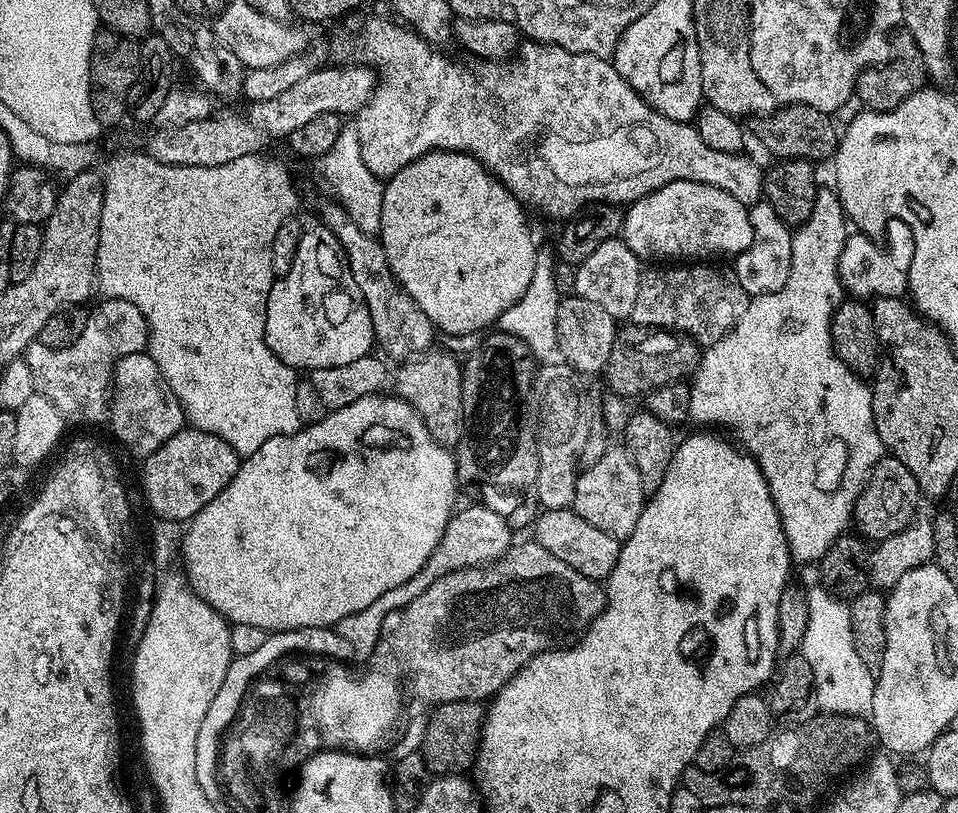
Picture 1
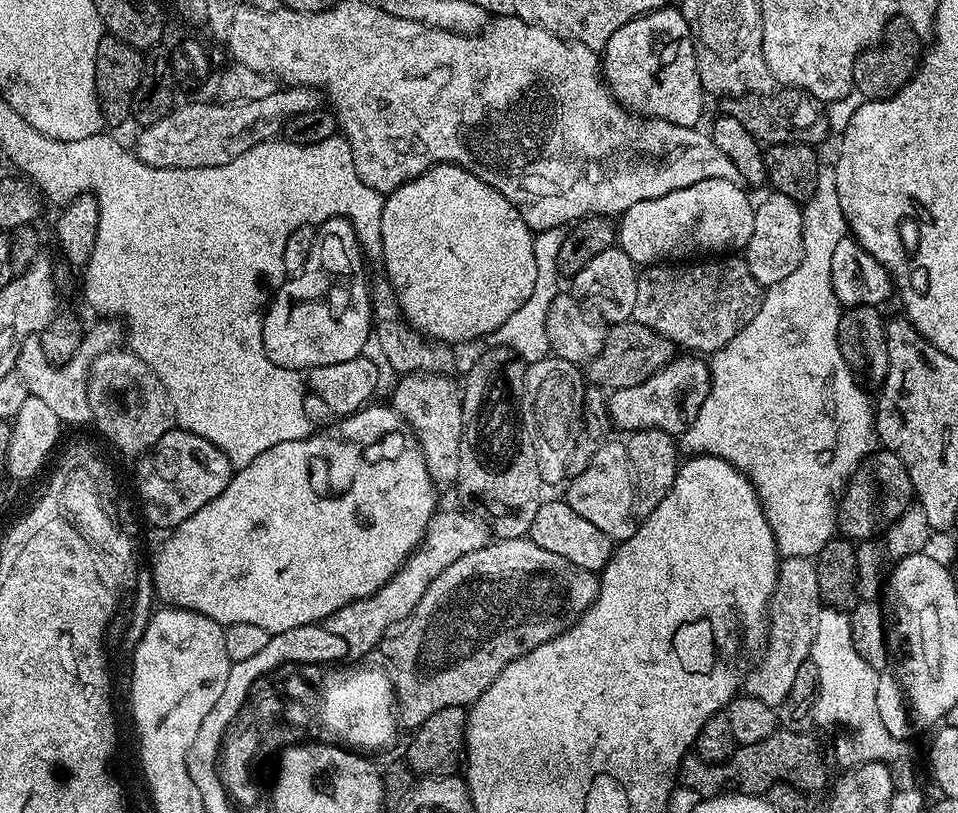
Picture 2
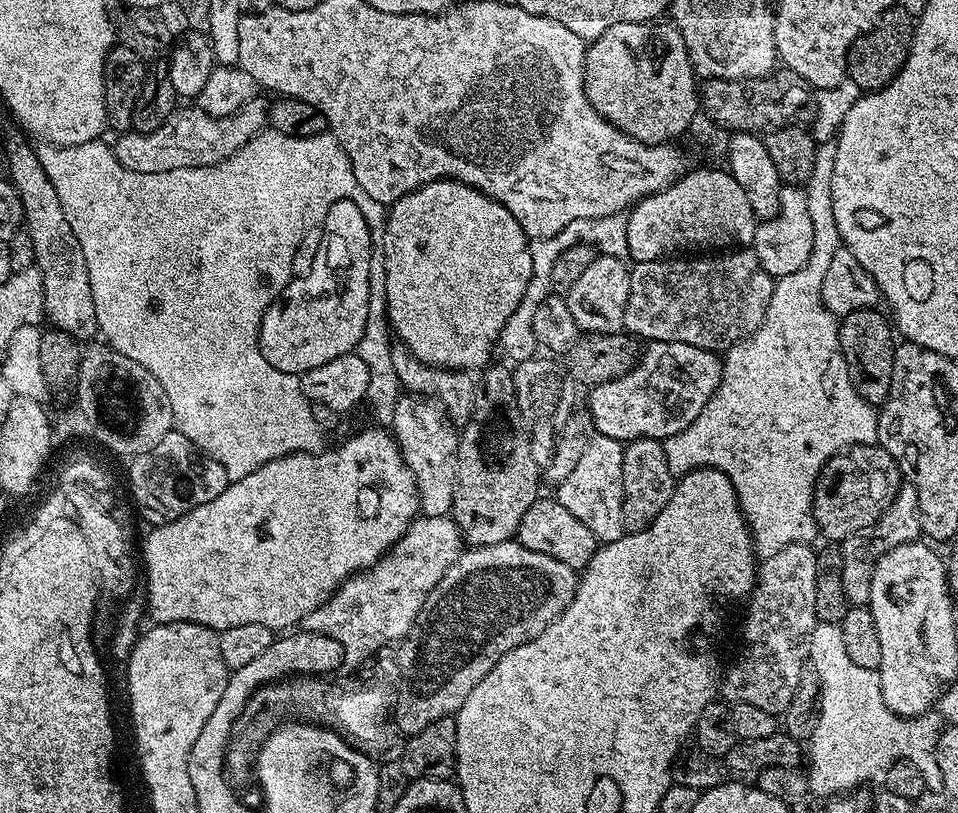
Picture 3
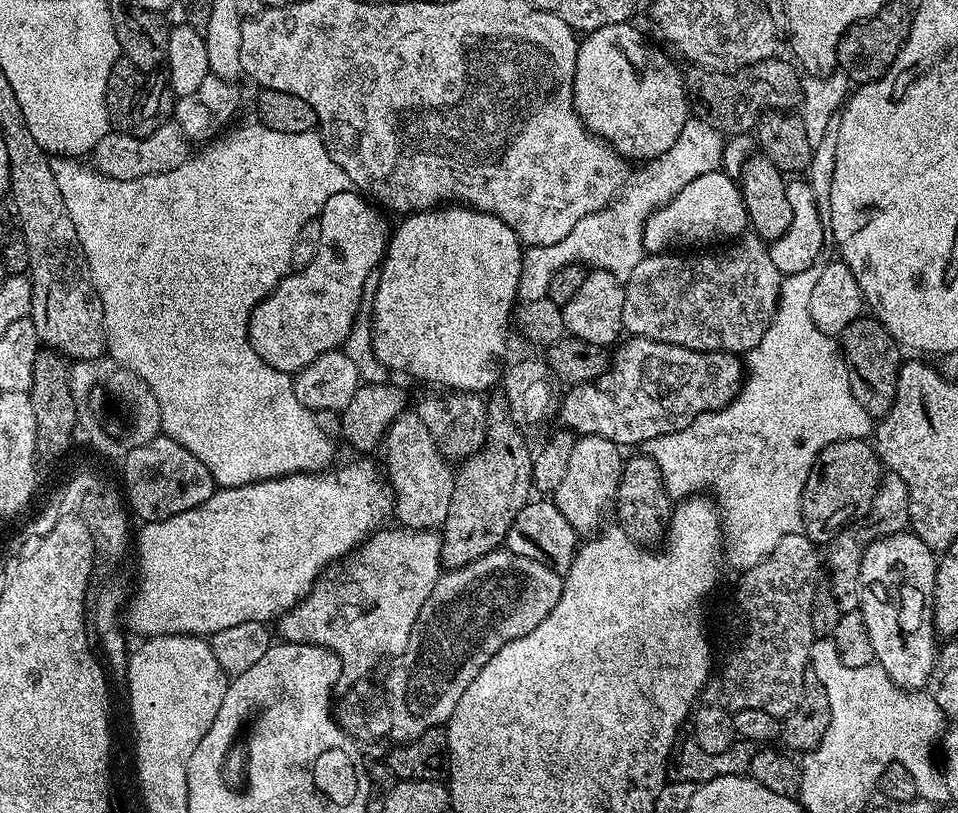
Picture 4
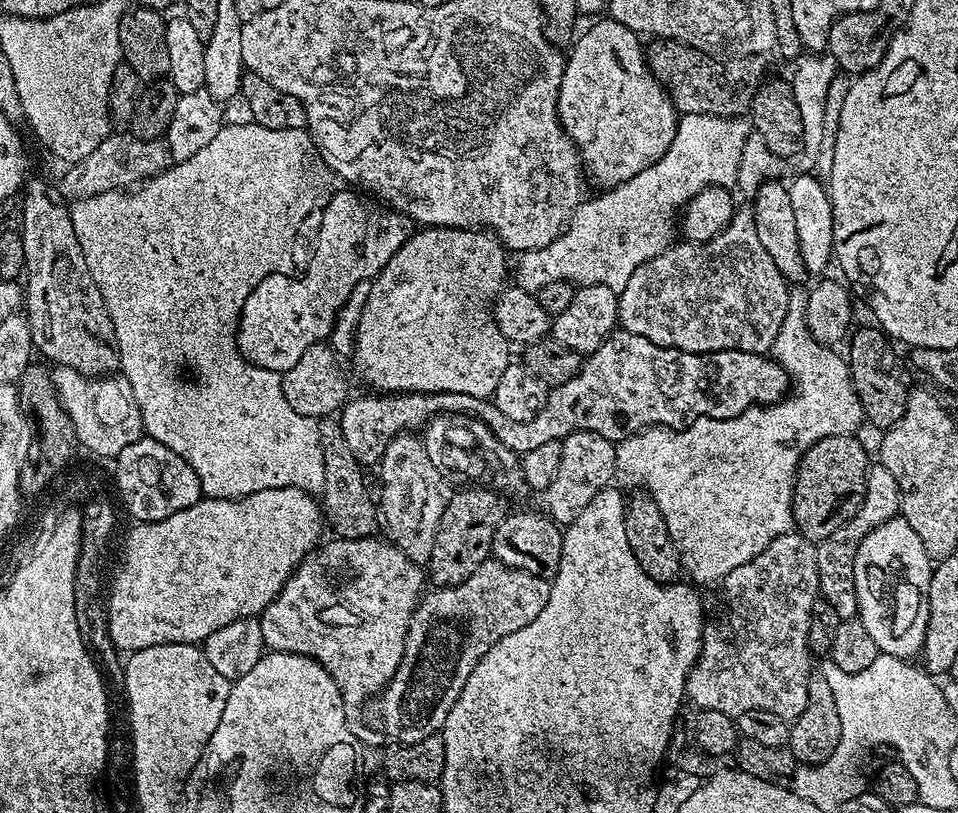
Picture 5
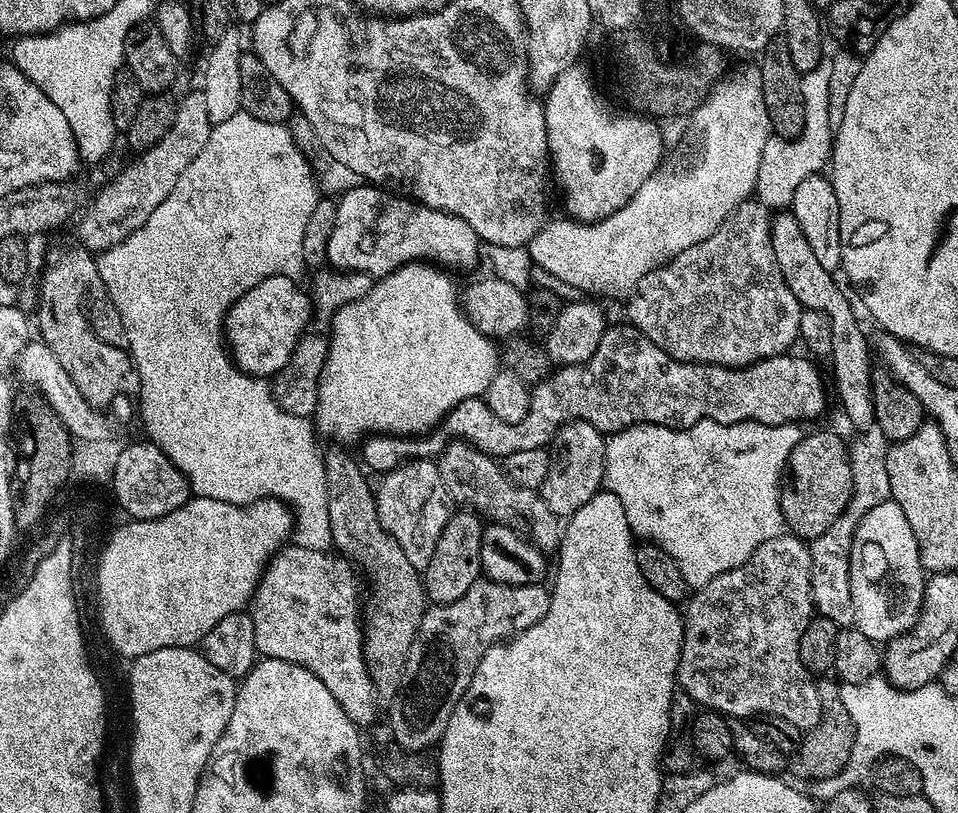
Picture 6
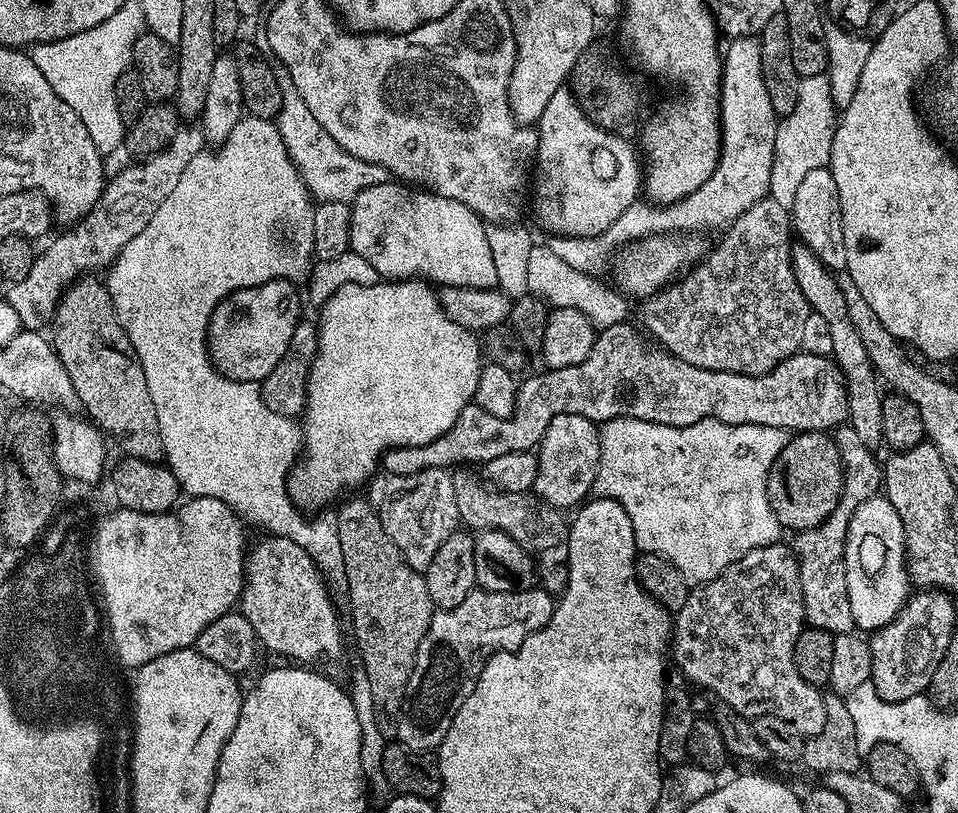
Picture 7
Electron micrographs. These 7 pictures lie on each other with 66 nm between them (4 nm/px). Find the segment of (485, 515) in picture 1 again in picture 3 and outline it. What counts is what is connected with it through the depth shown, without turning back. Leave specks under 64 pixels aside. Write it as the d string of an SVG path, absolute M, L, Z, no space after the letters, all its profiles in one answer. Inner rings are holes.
M421 515L413 520L410 527L402 534L402 538L398 538L396 545L376 565L365 571L355 572L353 576L340 583L336 593L327 602L315 608L310 614L306 614L302 622L303 631L334 638L334 642L342 646L344 659L349 665L360 664L363 660L370 659L379 648L403 641L412 628L412 621L418 618L430 590L438 586L442 574L450 570L450 566L459 558L461 551L462 537L451 515Z

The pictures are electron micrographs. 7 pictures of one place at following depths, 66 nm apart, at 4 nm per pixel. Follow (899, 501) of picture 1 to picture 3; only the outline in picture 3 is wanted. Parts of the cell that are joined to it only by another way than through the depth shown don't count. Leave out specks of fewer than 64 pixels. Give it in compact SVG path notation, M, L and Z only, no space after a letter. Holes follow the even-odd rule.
M853 444L851 448L839 452L837 456L831 456L816 479L816 489L812 495L812 513L819 535L828 539L825 541L839 542L850 538L850 534L870 526L882 515L886 506L894 502L901 483L900 467L896 465L896 460L885 448L876 444Z

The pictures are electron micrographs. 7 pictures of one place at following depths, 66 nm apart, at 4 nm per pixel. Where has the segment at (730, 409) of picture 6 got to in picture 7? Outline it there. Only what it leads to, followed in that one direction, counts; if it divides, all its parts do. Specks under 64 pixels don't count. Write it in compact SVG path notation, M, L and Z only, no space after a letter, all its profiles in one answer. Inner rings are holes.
M625 322L599 329L594 350L590 350L586 362L578 366L549 368L541 371L541 376L525 375L523 377L525 380L519 381L516 391L516 412L510 418L494 418L494 414L486 414L486 410L482 410L475 402L467 404L462 414L458 414L458 422L454 422L454 426L450 426L446 434L422 446L392 448L380 457L380 468L388 471L389 477L409 476L431 468L452 470L460 465L483 466L486 462L499 458L501 454L530 452L539 445L546 426L550 426L550 418L558 414L582 414L597 422L625 416L646 422L669 424L675 428L711 418L727 424L774 426L792 434L832 430L849 419L848 385L844 383L844 371L835 360L827 356L801 350L761 376L706 370L702 366L690 366L690 362L682 362L680 357L653 346L643 331L635 332L630 325L631 323Z

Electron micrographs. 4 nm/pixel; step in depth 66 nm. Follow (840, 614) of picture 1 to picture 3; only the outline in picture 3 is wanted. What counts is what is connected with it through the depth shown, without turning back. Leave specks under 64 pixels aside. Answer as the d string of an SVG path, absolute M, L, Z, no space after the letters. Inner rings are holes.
M817 623L810 648L824 681L823 721L819 731L811 734L812 749L806 752L806 760L814 764L812 784L816 792L828 793L836 784L848 784L848 780L852 780L848 772L856 772L856 764L860 764L860 772L864 772L864 764L872 764L868 772L876 772L876 752L923 759L928 749L936 748L942 731L941 717L937 715L917 723L899 723L890 718L882 698L879 671L854 666L850 654L846 654L846 642L842 642L839 624ZM828 784L832 784L832 788L828 788Z

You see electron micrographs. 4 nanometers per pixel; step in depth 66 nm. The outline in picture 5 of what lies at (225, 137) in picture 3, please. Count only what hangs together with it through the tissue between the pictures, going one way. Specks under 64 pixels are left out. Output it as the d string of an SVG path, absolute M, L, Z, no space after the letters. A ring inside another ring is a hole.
M116 130L98 142L98 150L94 150L94 154L82 158L67 169L69 172L61 178L58 191L65 201L75 202L98 194L128 190L167 171L172 163L172 153L163 139L139 140L127 131Z

